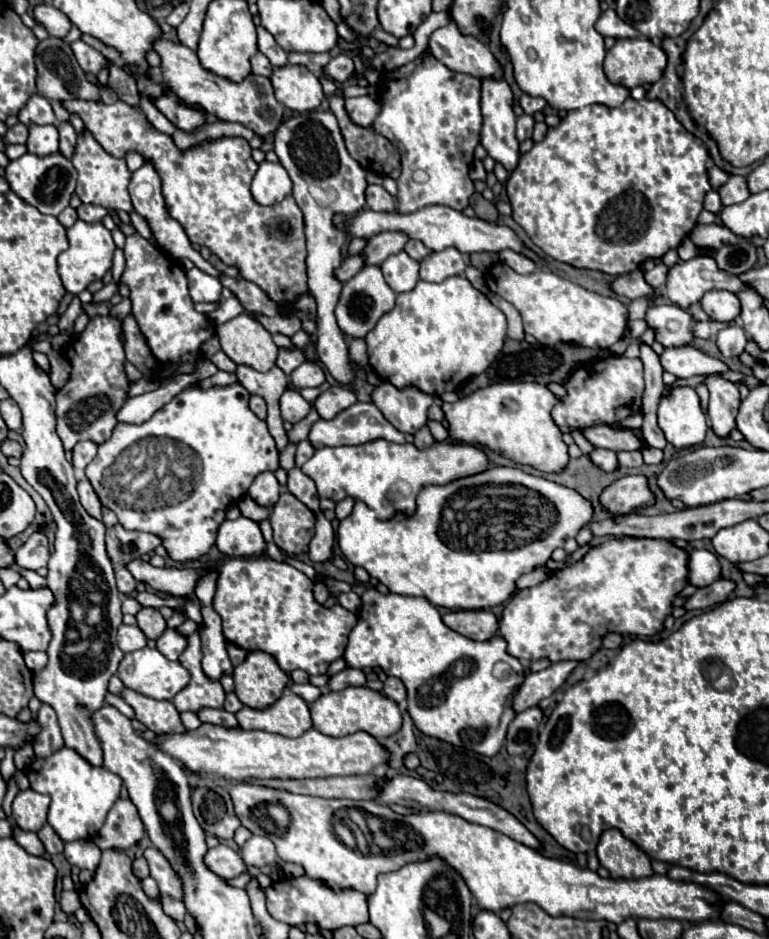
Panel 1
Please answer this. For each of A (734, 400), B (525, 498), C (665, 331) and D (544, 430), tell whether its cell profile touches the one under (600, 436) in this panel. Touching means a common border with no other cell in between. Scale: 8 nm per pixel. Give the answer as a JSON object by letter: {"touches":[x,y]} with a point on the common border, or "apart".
{"A":"apart","B":"apart","C":"apart","D":"apart"}

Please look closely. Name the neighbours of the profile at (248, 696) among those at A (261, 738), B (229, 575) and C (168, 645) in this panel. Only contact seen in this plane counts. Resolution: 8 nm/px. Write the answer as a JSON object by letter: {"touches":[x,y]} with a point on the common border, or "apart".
{"A":"apart","B":{"touches":[273,657]},"C":"apart"}

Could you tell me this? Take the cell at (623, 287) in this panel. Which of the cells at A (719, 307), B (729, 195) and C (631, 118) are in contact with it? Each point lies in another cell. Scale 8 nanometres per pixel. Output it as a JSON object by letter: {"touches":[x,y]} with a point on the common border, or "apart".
{"A":"apart","B":"apart","C":{"touches":[627,272]}}

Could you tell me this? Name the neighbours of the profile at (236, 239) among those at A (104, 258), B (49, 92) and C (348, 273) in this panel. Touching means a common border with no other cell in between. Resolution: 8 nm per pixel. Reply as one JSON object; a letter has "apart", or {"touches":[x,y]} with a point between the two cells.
{"A":"apart","B":{"touches":[82,101]},"C":"apart"}

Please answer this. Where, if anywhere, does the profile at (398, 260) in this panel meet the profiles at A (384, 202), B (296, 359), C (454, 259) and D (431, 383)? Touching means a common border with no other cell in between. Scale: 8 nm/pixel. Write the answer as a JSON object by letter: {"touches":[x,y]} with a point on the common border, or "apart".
{"A":"apart","B":"apart","C":{"touches":[419,270]},"D":{"touches":[409,290]}}

